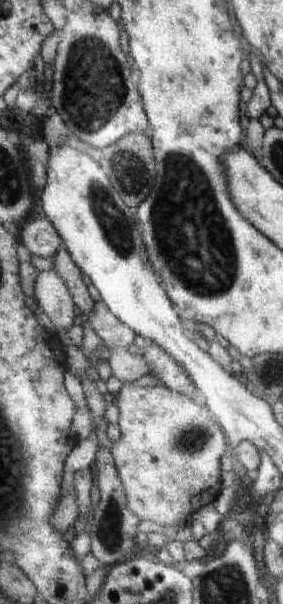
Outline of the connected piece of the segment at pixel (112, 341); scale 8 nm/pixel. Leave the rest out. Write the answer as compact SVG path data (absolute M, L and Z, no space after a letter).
M102 299L95 307L95 311L90 315L92 329L105 341L108 347L129 348L139 333L124 323Z

